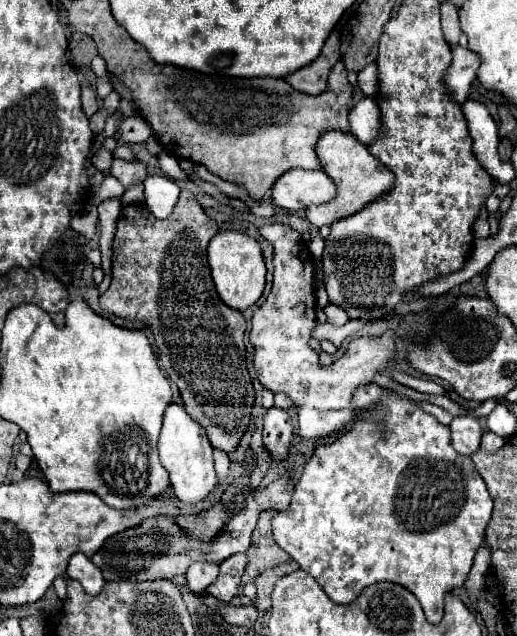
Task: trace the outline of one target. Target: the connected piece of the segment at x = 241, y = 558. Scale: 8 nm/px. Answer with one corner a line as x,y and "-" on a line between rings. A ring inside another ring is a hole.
238,553
226,559
224,563
220,563
218,581
208,587
208,593
230,603
238,595
238,587
240,587
246,563
248,563
248,553

